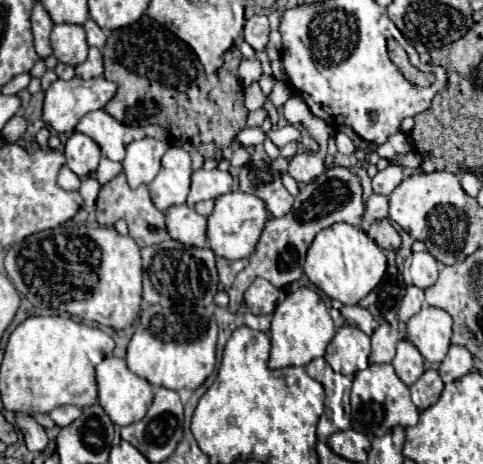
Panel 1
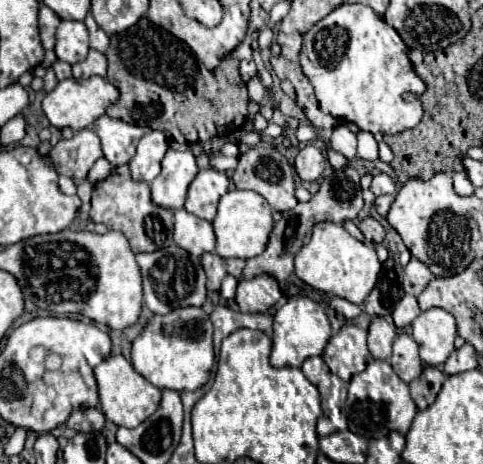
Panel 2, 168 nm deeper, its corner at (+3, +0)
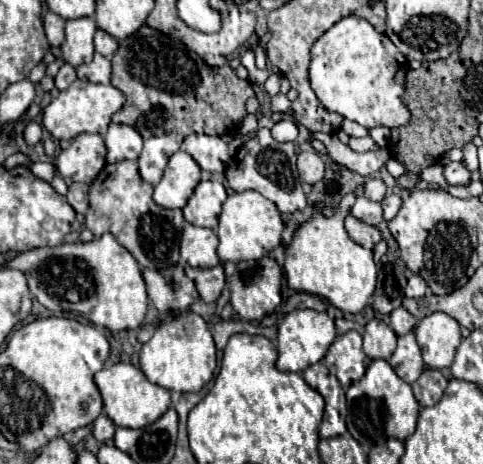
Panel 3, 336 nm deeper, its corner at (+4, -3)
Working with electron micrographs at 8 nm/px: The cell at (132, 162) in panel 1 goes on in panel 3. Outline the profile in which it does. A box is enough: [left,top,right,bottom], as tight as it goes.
[137,134,179,184]

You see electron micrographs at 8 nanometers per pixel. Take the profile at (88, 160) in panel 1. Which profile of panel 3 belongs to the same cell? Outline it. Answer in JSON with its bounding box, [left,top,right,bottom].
[31,134,105,182]

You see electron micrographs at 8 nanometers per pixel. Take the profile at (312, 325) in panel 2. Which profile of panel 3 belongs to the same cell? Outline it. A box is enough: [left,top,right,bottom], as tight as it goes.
[275,310,337,372]

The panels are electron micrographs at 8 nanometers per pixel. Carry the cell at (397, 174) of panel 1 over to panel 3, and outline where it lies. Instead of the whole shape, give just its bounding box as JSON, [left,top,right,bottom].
[363,178,387,202]

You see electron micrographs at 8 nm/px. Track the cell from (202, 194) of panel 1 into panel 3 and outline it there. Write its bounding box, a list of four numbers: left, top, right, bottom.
[183,180,225,228]

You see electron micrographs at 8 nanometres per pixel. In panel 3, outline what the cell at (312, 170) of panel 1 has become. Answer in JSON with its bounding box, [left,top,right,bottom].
[297,150,325,184]

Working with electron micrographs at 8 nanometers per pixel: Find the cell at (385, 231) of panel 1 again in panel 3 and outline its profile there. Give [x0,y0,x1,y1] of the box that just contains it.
[345,216,381,248]

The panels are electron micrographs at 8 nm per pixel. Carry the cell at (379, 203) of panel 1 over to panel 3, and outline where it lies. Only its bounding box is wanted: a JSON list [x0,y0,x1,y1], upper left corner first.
[381,194,401,220]

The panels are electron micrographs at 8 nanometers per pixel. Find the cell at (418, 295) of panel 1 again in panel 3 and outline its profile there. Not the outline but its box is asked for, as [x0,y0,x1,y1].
[391,306,417,336]

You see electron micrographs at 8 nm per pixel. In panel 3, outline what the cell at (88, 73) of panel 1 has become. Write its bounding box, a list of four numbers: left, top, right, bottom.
[75,52,111,84]

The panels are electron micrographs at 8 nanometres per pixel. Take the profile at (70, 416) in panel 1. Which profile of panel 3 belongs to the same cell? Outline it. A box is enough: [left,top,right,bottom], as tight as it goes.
[91,414,115,444]

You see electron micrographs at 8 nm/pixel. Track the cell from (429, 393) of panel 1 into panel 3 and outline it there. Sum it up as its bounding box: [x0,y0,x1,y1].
[413,368,447,406]

